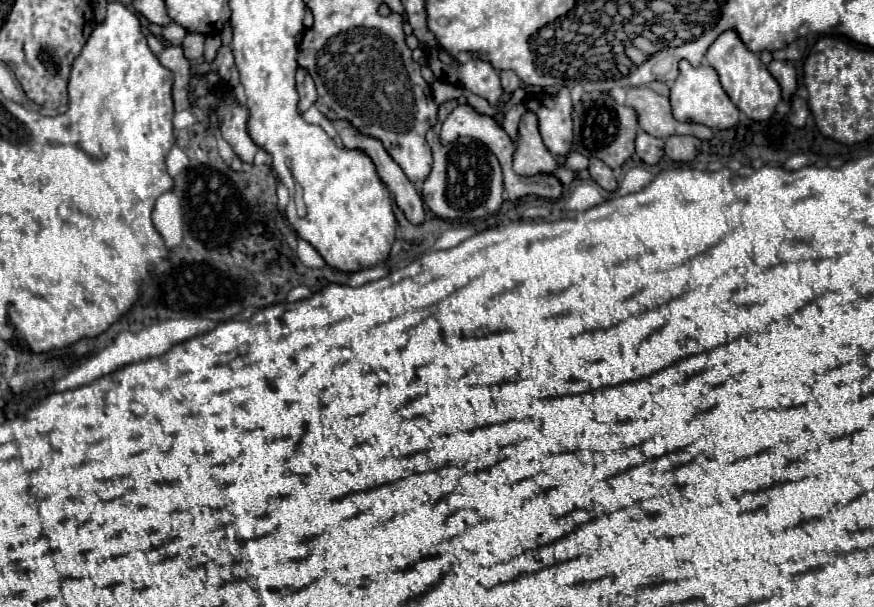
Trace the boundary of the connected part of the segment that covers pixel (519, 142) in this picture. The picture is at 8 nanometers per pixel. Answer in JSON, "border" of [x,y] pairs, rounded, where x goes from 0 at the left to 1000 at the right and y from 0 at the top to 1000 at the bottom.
{"border":[[[609,185],[597,188],[588,241],[590,241],[590,254],[586,264],[586,277],[590,280],[590,287],[597,290],[632,287],[638,277],[636,260],[627,250],[627,244],[618,227],[616,198]]]}

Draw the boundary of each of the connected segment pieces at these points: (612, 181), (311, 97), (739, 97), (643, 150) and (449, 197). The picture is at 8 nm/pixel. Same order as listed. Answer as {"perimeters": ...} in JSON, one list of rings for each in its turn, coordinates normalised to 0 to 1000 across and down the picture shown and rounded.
{"perimeters":[[[[675,260],[675,273],[673,273],[673,283],[677,290],[677,297],[689,306],[691,313],[696,316],[703,316],[705,313],[705,290],[700,283],[700,277],[696,277],[691,267],[686,267],[684,260]]],[[[341,112],[341,115],[339,115],[339,148],[341,148],[341,155],[343,155],[341,178],[343,178],[343,185],[348,185],[355,171],[362,168],[359,135],[357,135],[355,122],[352,122],[348,112]]],[[[831,49],[831,53],[826,53],[817,66],[817,72],[808,86],[808,102],[822,119],[826,145],[831,148],[831,155],[835,158],[835,165],[856,194],[860,194],[860,198],[879,198],[886,188],[888,171],[895,161],[892,158],[892,142],[886,132],[886,125],[879,119],[879,112],[872,105],[872,99],[867,96],[867,89],[858,86],[840,49]]],[[[732,217],[728,224],[728,254],[737,270],[751,270],[760,257],[760,231]]],[[[513,165],[501,178],[501,201],[490,214],[487,231],[494,244],[494,283],[485,297],[483,326],[490,343],[513,362],[545,362],[558,353],[565,353],[574,336],[574,280],[568,257],[547,231],[542,227],[526,227],[513,241],[503,237],[503,208],[513,194],[513,188],[524,175],[522,165]]]]}

